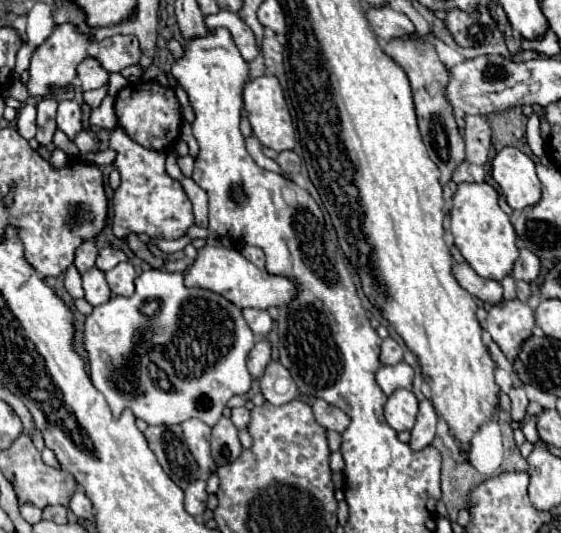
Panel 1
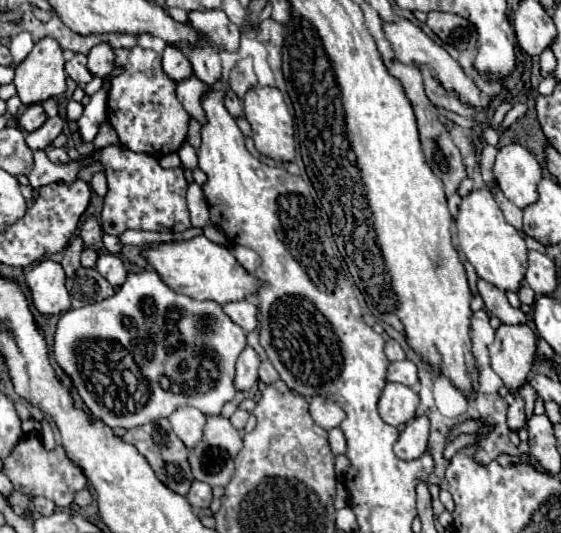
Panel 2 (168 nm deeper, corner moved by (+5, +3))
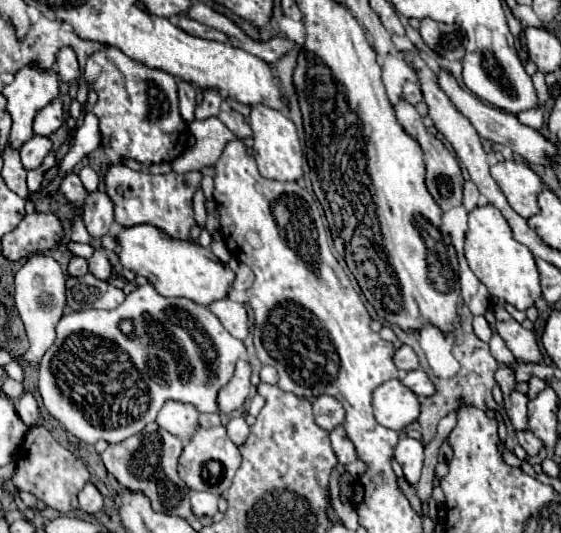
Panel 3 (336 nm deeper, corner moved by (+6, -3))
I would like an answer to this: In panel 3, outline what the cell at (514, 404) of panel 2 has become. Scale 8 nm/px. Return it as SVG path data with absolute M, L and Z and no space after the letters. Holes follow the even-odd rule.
M519 431L519 433L517 433L517 437L519 437L519 445L527 451L527 455L529 455L529 457L535 457L535 455L543 449L541 439L537 439L531 431Z

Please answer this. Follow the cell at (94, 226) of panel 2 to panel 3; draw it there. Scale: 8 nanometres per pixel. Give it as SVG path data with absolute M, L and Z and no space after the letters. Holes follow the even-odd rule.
M105 191L89 193L83 207L83 223L91 237L103 237L111 231L113 219L113 201Z

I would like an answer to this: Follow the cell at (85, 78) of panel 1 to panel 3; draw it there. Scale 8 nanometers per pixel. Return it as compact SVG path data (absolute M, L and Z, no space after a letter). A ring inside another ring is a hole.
M63 47L59 53L57 53L57 75L61 81L75 81L79 79L79 63L77 63L77 55L71 47Z

